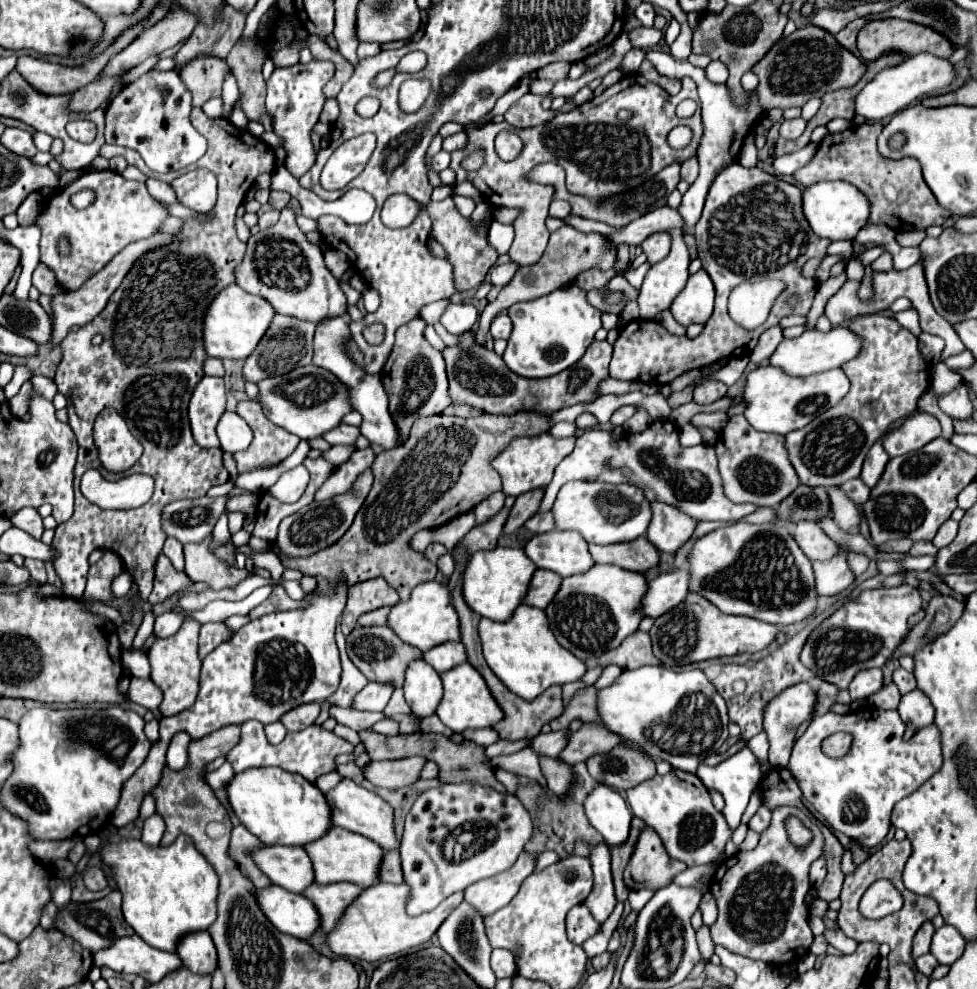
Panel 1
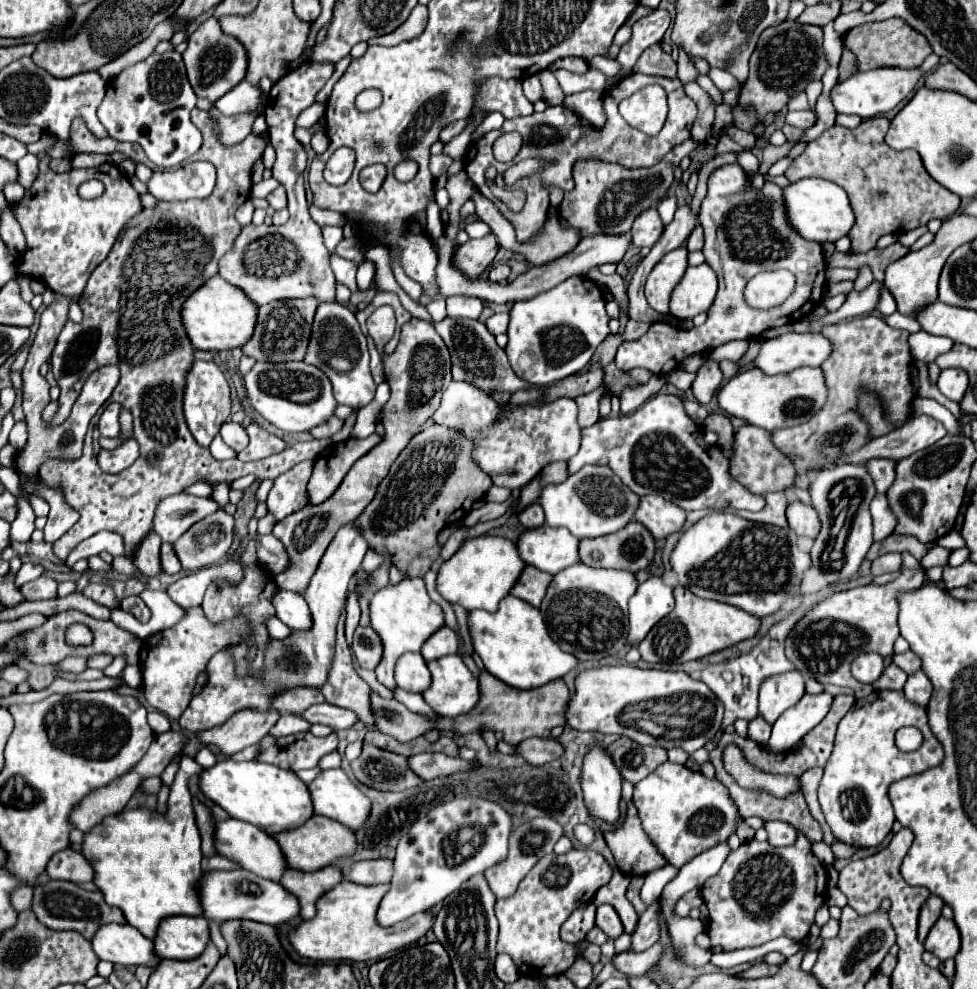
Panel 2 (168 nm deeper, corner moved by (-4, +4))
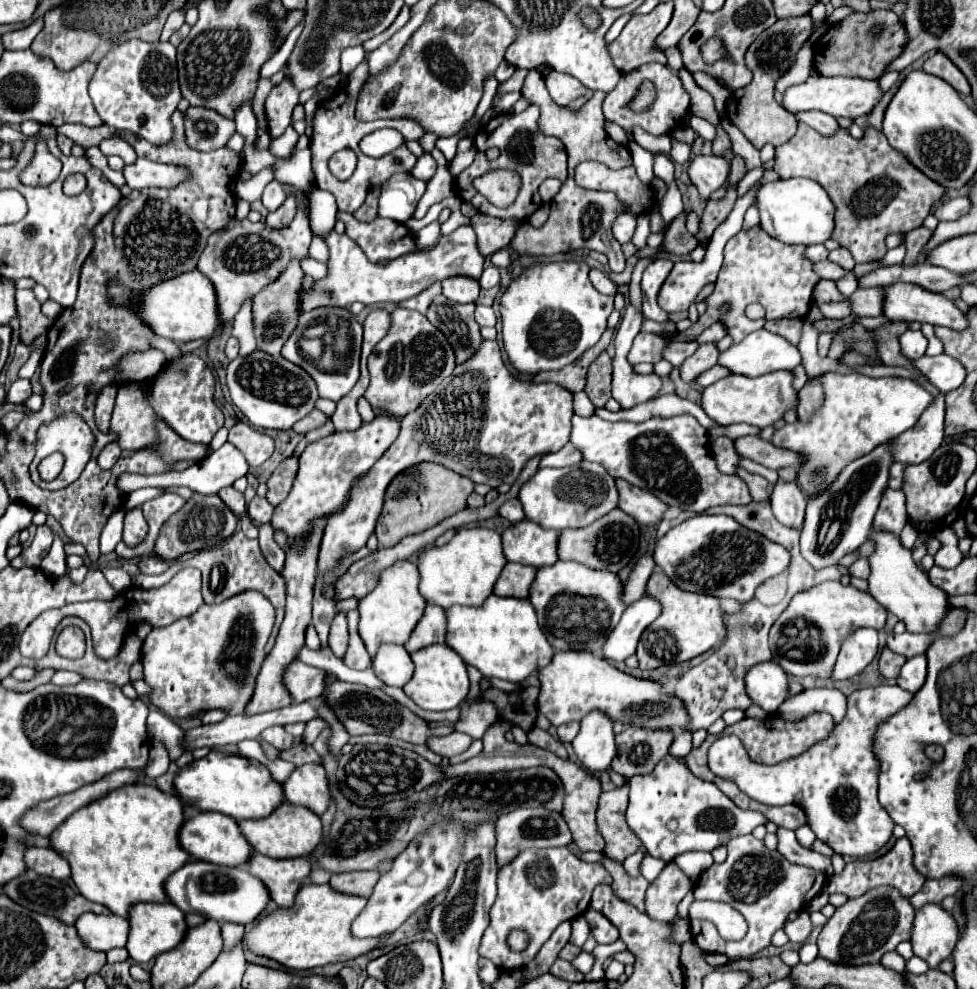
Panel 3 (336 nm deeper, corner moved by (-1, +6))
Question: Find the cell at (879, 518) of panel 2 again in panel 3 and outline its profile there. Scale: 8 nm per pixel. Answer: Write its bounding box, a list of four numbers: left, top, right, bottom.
[874,490,908,534]

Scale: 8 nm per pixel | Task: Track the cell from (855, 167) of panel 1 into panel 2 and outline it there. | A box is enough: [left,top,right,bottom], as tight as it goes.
[785,116,961,252]

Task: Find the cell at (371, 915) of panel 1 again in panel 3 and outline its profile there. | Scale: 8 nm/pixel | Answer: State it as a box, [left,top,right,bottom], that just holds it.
[242,884,384,970]

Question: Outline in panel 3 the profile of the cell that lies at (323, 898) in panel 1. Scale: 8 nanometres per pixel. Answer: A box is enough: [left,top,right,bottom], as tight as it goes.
[246,852,310,908]

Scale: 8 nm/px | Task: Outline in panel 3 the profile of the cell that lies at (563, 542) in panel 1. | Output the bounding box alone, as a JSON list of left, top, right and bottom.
[502,520,558,568]

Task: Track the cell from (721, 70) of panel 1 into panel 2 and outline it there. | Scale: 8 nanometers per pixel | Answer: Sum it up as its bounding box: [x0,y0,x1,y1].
[707,68,737,92]

